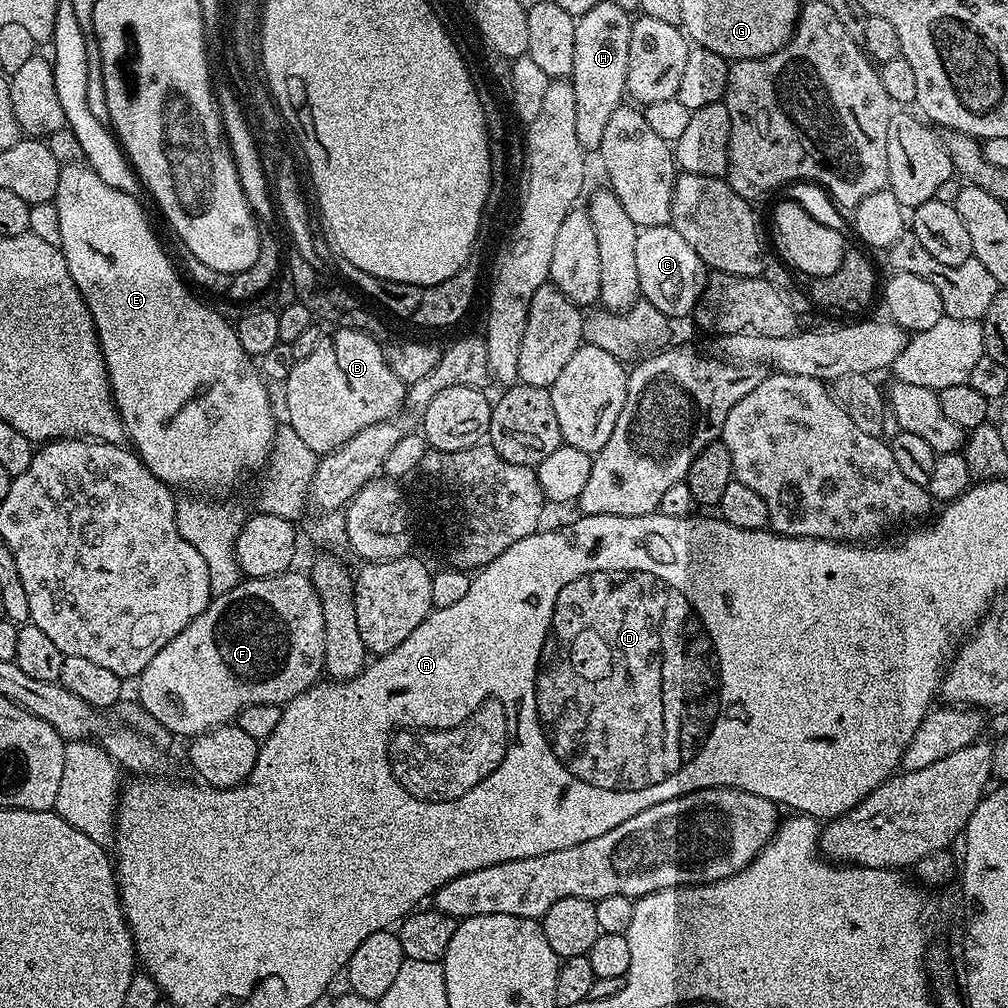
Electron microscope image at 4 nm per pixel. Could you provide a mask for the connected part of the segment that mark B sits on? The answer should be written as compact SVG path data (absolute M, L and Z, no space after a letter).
M337 327L333 336L321 335L318 346L307 358L295 361L289 376L283 380L284 408L288 411L286 423L318 454L332 452L338 446L350 442L366 426L374 426L383 420L391 420L404 406L406 385L390 370L388 358L381 341L354 329Z

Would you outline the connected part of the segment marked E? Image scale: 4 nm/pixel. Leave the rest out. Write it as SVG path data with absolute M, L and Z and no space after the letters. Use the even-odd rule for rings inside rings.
M84 162L63 165L58 174L58 194L54 201L62 225L62 242L59 246L64 252L66 266L70 266L70 278L74 278L74 286L78 286L92 315L96 337L100 340L100 352L104 356L104 365L108 371L108 384L112 388L112 400L116 404L116 409L120 411L120 420L124 423L127 439L129 441L132 439L131 447L140 457L140 461L150 470L150 474L157 476L163 484L173 490L185 488L188 491L185 493L188 494L226 492L239 482L243 472L252 472L255 468L263 469L272 455L278 419L276 420L275 414L272 413L272 400L268 397L267 388L269 385L254 363L253 357L247 356L242 350L233 321L220 316L212 304L211 306L203 304L198 297L188 293L189 285L182 279L173 257L169 253L169 257L164 253L159 238L152 233L152 228L148 225L148 216L144 213L143 206L134 197L136 196L132 192L123 192L102 182L94 169Z

